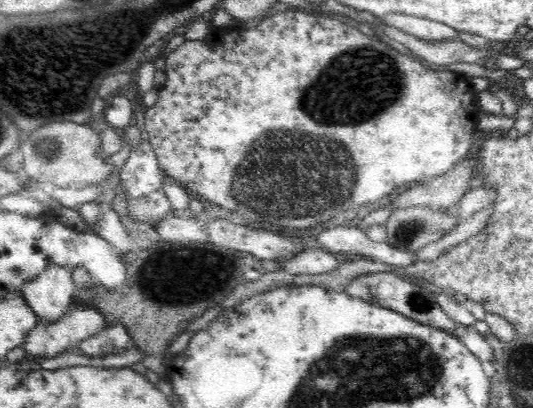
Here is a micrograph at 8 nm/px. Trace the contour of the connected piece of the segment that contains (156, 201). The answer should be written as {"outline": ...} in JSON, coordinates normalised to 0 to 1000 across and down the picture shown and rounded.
{"outline":[[[295,466],[265,488],[238,495],[244,534],[250,534],[253,544],[274,544],[281,551],[311,534],[317,512],[321,512],[321,495],[306,466]]]}

